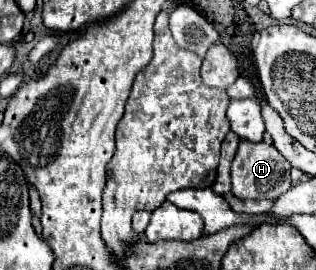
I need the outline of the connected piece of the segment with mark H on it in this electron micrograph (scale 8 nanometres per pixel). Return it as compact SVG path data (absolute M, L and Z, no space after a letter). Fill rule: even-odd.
M240 140L238 152L232 160L232 194L236 198L254 198L254 200L276 200L290 188L290 162L266 142L248 142Z

